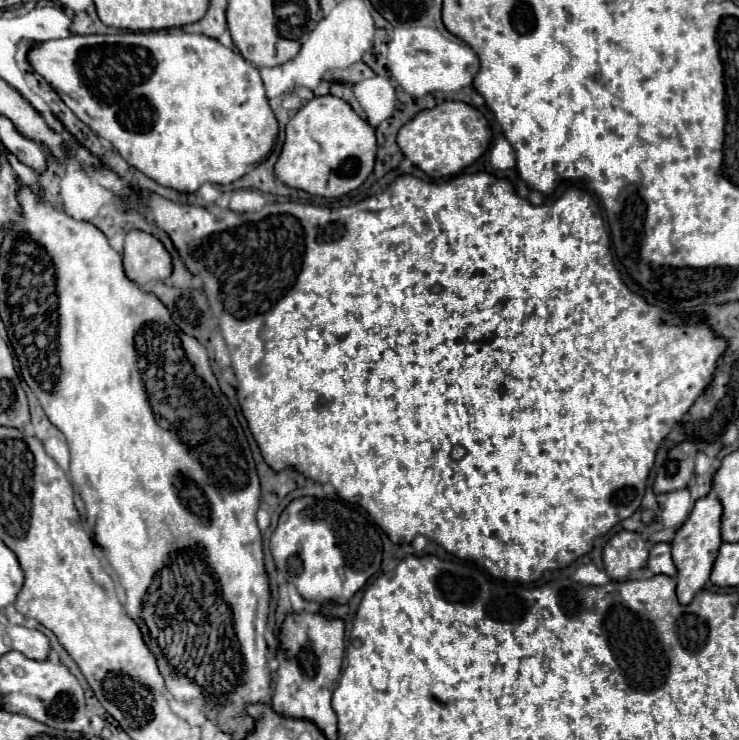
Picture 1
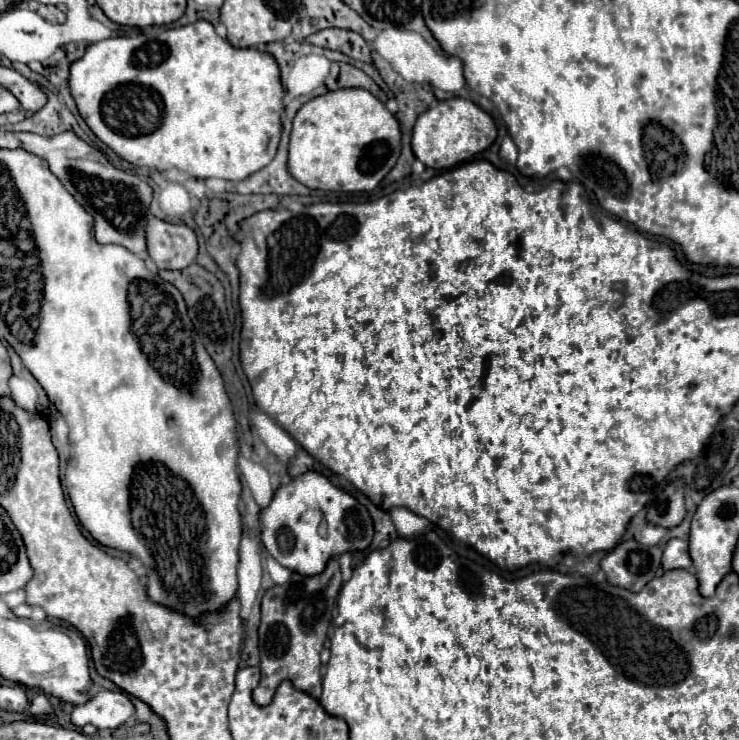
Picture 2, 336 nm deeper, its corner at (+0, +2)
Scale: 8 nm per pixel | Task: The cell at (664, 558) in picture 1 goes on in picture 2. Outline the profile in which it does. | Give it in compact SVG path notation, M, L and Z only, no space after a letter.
M670 539L664 547L662 555L662 567L668 569L688 569L692 567L690 555L688 555L688 541L684 539Z

